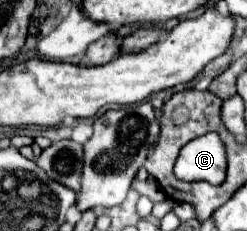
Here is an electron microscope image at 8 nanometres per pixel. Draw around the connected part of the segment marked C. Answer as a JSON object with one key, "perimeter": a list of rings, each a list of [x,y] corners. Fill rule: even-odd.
{"perimeter":[[[218,133],[196,137],[180,151],[174,173],[182,181],[210,181],[220,185],[226,177],[225,151]]]}

